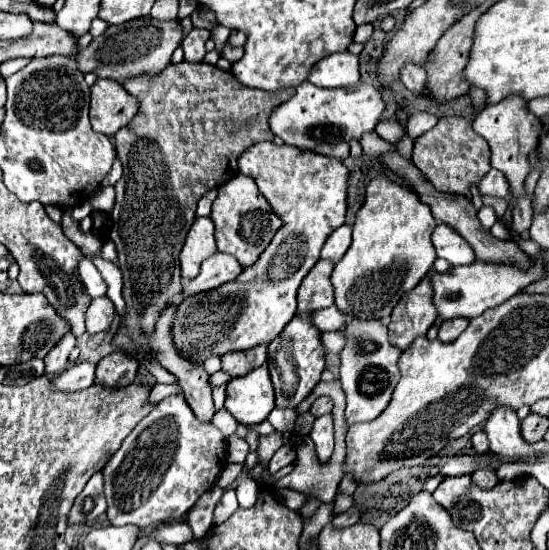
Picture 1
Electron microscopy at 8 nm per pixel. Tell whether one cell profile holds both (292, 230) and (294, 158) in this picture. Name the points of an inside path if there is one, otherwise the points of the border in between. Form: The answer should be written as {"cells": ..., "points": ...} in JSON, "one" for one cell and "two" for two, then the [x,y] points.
{"cells":"one","points":[[295,180]]}

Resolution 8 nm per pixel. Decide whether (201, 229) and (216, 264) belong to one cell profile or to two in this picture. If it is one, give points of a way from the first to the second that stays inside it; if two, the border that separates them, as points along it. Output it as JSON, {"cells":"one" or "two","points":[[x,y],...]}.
{"cells":"two","points":[[184,285],[199,275],[201,263],[207,257],[214,255],[218,250]]}

